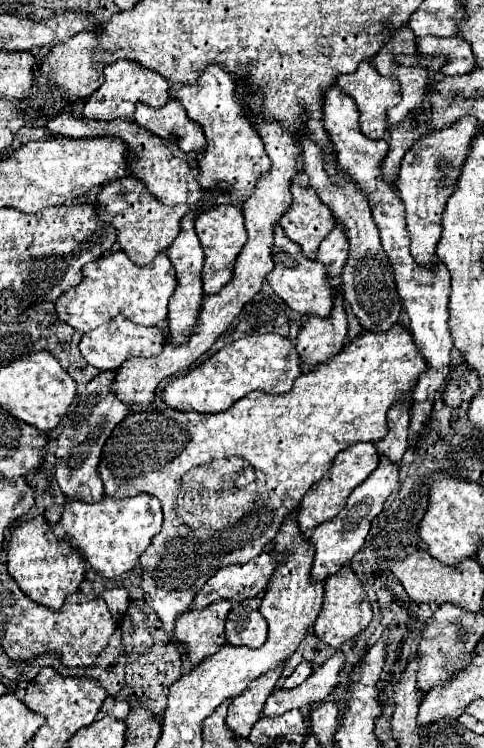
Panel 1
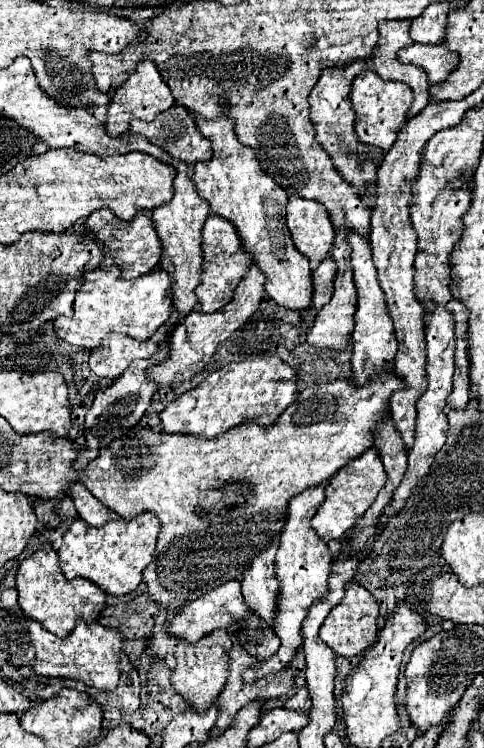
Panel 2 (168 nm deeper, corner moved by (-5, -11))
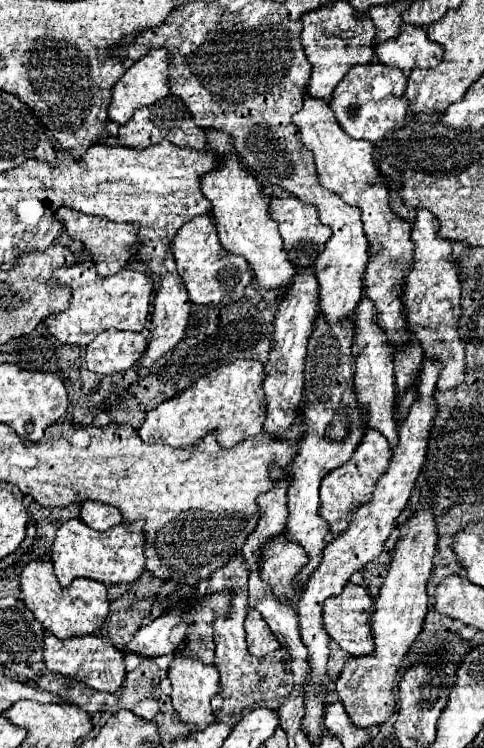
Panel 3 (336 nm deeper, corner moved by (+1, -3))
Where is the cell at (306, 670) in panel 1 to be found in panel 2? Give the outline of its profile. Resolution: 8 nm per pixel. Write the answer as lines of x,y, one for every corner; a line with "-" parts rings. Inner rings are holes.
303,686
303,688
299,688
291,698
287,698
287,702
285,702
285,706
287,708
291,708
291,710
309,710
309,704
311,704
311,700
309,700
309,690

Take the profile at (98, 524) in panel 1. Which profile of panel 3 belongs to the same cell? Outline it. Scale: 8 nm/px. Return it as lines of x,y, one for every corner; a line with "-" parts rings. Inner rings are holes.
73,518
57,530
51,550
51,562
63,588
69,588
75,578
91,578
103,582
105,586
129,584
135,582
145,570
143,544
143,520
133,524
119,524
107,532
97,532
83,524
83,520

